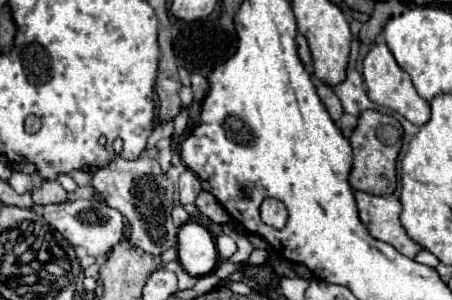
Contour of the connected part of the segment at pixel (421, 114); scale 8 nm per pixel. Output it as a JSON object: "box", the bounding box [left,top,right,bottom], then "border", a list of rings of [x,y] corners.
{"box":[363,42,431,126],"border":[[[375,42],[371,46],[369,54],[363,60],[363,78],[365,78],[367,94],[369,94],[369,100],[371,102],[381,104],[381,106],[387,106],[387,108],[399,112],[401,116],[405,116],[415,126],[423,126],[431,118],[429,102],[423,100],[417,94],[417,90],[415,90],[409,74],[399,68],[399,64],[395,62],[395,58],[393,58],[393,54],[391,54],[391,50],[387,48],[385,42]]]}

